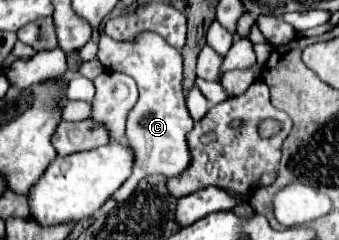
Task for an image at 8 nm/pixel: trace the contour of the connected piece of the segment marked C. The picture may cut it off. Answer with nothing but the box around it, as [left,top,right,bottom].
[97,32,193,200]

